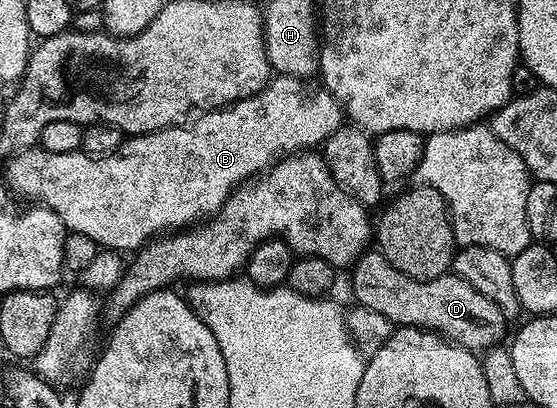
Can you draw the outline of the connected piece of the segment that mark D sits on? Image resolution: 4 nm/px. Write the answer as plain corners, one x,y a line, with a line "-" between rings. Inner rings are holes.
379,251
364,252
359,261
351,266
351,273
352,293
356,296
355,304
364,305
370,311
378,311
382,315
386,315
386,319
390,319
393,326
427,329
440,334
444,340
452,342
453,345
461,345
463,349
473,351
490,349
493,345
501,344
505,340
503,337
506,318
503,311
494,303
490,303
490,299
486,299
484,295
474,291
474,287
470,287
470,283
466,283
461,277
445,275
429,281
419,281
398,271
398,267
389,263

